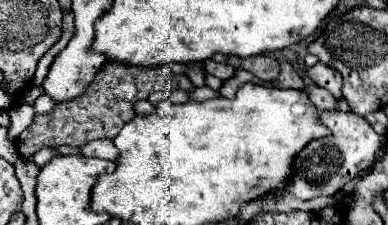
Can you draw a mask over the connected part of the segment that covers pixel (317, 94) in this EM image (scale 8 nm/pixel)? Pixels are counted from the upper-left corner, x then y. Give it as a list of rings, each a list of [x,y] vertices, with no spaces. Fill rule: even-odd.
[[[308,86],[306,92],[308,92],[308,98],[316,106],[318,112],[328,110],[328,108],[338,108],[338,102],[334,100],[334,96],[328,94],[324,88],[320,88],[320,86]]]

